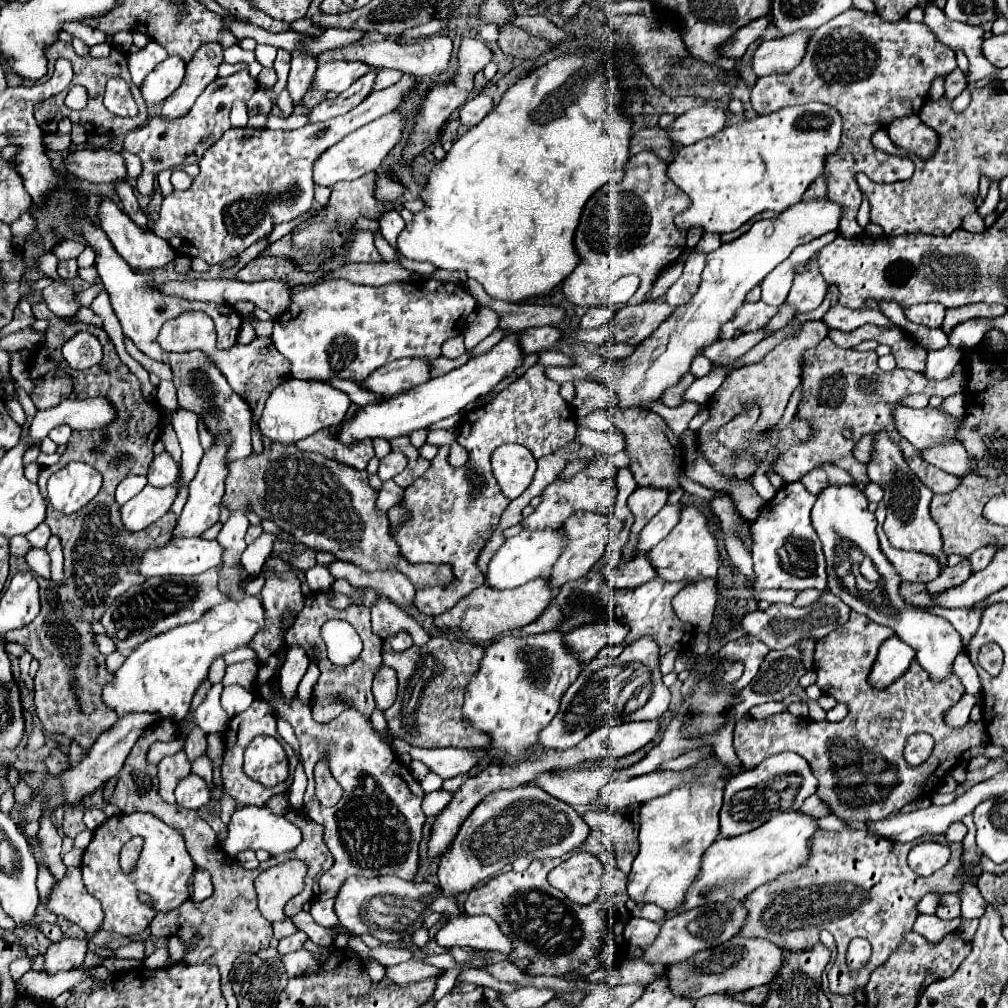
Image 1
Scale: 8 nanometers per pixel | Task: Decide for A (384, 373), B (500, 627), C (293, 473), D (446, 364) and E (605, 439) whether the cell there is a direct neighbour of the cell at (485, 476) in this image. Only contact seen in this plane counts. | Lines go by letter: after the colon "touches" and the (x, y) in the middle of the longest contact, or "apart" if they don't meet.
A: apart
B: touches (459, 600)
C: touches (423, 562)
D: apart
E: touches (576, 434)

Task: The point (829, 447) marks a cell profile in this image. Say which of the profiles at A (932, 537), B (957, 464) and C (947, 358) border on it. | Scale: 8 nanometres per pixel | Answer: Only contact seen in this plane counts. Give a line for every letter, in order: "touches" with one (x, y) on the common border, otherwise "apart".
A: touches (905, 459)
B: touches (939, 467)
C: touches (939, 380)

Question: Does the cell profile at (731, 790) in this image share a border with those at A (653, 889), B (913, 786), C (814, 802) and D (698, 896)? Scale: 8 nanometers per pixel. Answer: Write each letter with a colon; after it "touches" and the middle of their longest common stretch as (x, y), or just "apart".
A: touches (720, 809)
B: touches (797, 754)
C: touches (805, 799)
D: touches (759, 825)

